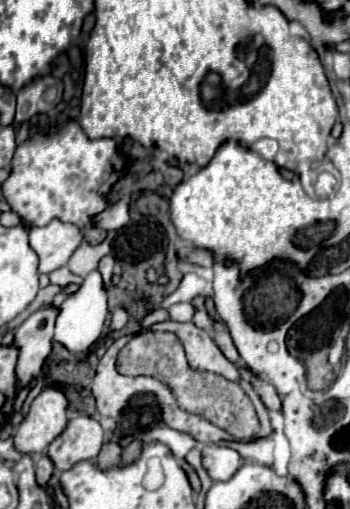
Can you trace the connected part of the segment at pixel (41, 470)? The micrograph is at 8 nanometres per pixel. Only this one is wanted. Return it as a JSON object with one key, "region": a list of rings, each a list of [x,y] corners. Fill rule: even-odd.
{"region":[[[42,455],[42,457],[38,459],[38,463],[36,463],[36,481],[44,487],[44,485],[48,483],[48,479],[50,479],[52,471],[54,471],[52,459],[50,459],[48,455]]]}

